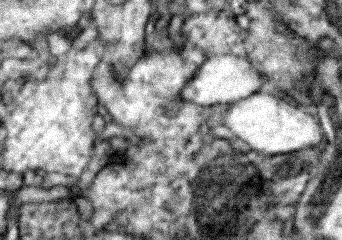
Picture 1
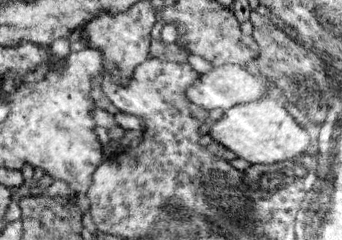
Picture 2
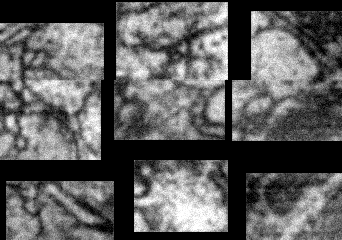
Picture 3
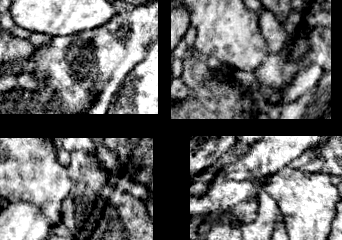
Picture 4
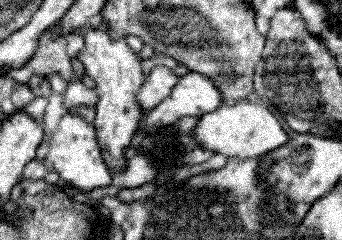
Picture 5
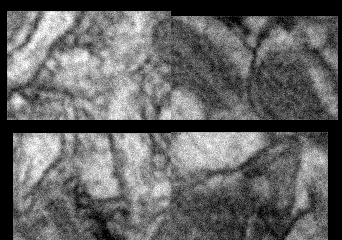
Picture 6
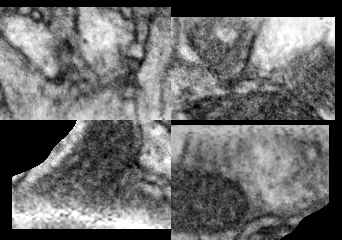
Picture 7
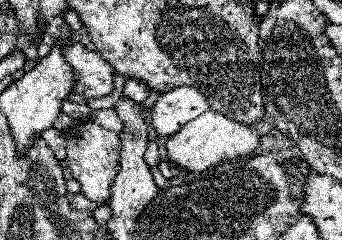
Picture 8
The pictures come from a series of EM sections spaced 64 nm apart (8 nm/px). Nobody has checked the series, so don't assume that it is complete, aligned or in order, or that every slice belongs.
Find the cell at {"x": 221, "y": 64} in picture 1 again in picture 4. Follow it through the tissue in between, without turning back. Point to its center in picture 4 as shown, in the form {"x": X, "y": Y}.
{"x": 19, "y": 226}

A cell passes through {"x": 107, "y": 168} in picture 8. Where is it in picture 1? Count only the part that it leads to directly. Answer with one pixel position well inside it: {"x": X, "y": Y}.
{"x": 51, "y": 103}

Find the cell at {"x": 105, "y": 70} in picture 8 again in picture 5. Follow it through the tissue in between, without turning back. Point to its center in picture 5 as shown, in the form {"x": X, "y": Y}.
{"x": 55, "y": 55}

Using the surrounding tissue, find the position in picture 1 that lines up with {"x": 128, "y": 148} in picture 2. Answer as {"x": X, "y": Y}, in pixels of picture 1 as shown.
{"x": 124, "y": 158}

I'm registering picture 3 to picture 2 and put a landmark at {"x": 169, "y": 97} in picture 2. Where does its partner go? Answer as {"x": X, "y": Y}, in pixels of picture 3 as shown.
{"x": 167, "y": 80}

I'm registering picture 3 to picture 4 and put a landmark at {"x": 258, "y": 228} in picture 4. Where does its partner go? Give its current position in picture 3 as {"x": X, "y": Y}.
{"x": 199, "y": 165}

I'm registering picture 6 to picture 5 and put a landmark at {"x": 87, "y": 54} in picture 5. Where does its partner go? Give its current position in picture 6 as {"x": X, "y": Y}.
{"x": 91, "y": 67}

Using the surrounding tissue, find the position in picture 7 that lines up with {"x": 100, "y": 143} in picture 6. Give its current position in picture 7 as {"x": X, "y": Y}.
{"x": 53, "y": 65}

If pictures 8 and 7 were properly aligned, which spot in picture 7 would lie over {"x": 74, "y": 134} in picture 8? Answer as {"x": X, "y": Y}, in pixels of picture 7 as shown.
{"x": 58, "y": 52}

